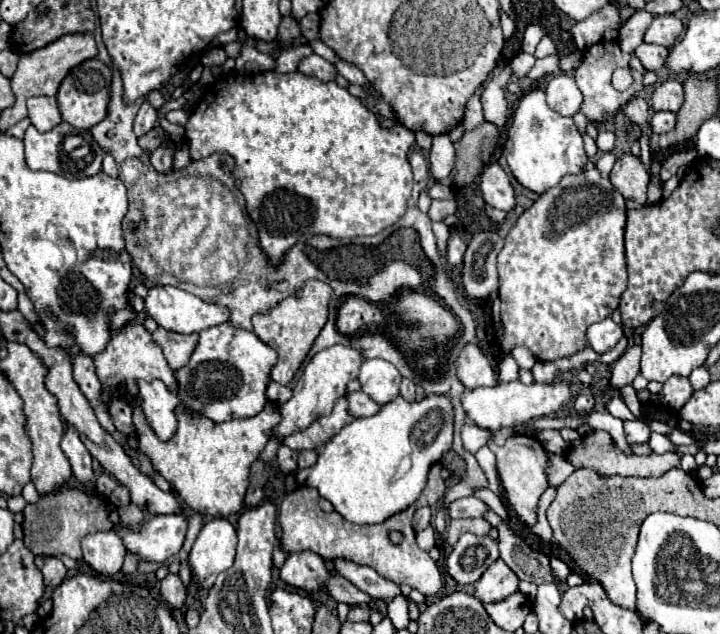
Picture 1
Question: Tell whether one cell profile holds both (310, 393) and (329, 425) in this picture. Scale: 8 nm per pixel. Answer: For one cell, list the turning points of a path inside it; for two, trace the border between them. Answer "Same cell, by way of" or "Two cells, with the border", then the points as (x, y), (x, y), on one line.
Two cells, with the border (283, 443), (288, 436), (307, 430), (312, 425), (312, 422), (331, 414), (335, 403), (340, 398), (345, 397)

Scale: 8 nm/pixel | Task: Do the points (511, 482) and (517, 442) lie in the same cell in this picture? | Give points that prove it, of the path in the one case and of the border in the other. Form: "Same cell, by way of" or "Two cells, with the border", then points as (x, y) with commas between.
Same cell, by way of (524, 462)

